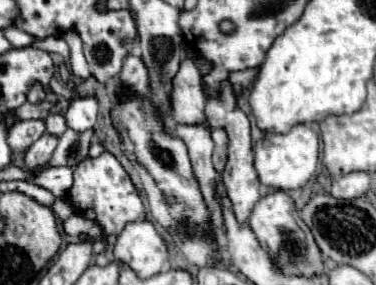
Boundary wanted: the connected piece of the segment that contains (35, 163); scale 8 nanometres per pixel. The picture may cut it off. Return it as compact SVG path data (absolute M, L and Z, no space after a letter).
M41 135L41 139L37 139L25 153L25 165L31 171L37 171L41 167L47 167L51 161L51 155L57 147L57 137L53 135Z

